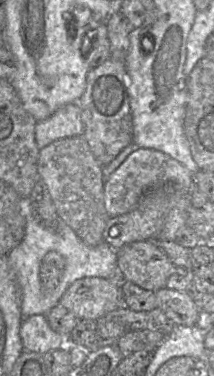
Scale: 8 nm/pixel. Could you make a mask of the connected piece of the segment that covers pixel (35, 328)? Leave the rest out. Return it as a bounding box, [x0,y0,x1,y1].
[19,315,67,354]

